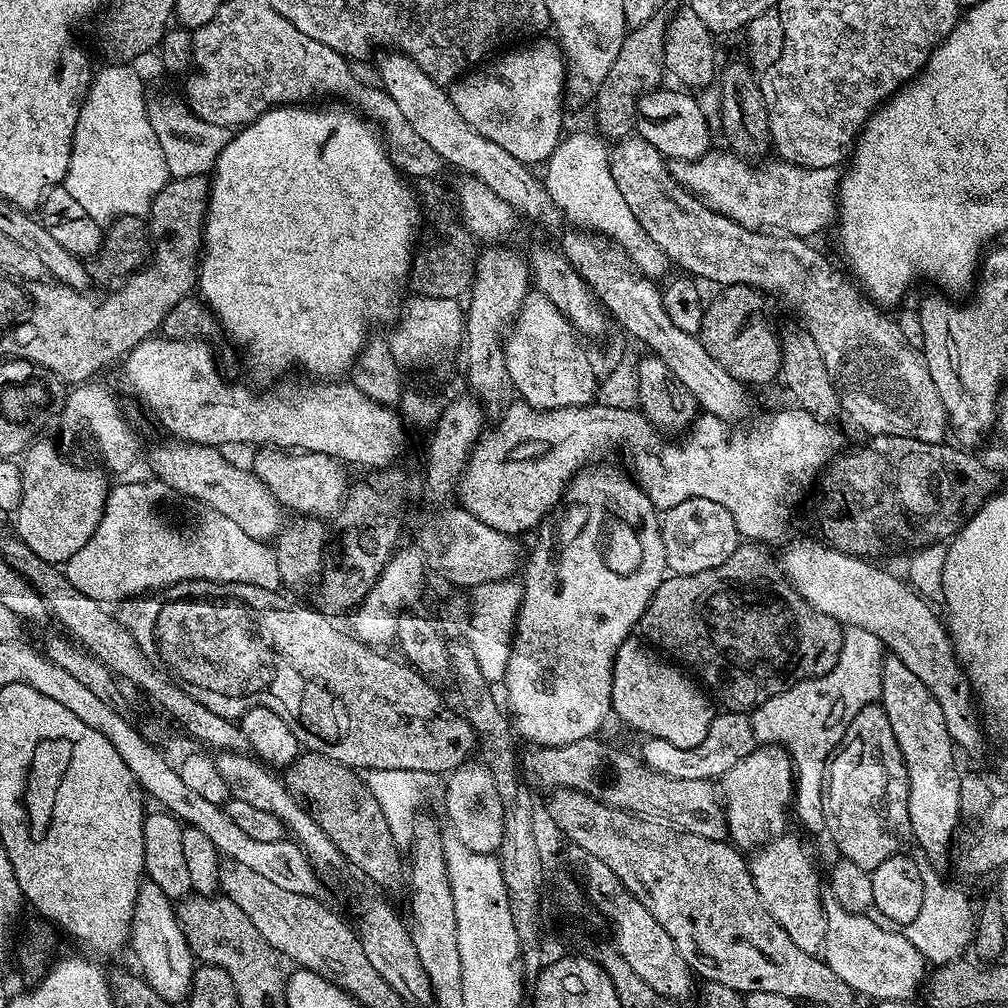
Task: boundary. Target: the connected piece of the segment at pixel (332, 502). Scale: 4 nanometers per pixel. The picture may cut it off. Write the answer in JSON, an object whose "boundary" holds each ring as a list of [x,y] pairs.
{"boundary":[[[260,446],[255,449],[256,457],[250,463],[251,471],[274,494],[281,509],[293,508],[296,514],[305,514],[327,521],[335,517],[342,506],[344,495],[350,487],[350,479],[344,473],[345,465],[321,452],[303,450],[285,450],[271,446]]]}

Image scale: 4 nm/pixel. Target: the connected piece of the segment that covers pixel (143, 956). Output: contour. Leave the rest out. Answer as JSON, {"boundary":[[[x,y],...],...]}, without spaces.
{"boundary":[[[152,881],[141,883],[129,932],[130,949],[139,957],[141,977],[158,995],[169,1004],[180,1003],[191,991],[196,964],[188,939],[176,916],[173,901]]]}

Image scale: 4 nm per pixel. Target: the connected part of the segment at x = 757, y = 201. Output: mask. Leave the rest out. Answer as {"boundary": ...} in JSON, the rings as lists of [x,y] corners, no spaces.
{"boundary":[[[709,150],[705,156],[697,160],[676,162],[671,165],[672,176],[679,184],[695,194],[707,208],[714,212],[722,212],[726,218],[738,222],[756,232],[775,232],[785,236],[803,236],[812,238],[828,223],[838,216],[838,185],[841,173],[836,168],[799,168],[796,164],[779,158],[772,158],[769,164],[761,168],[751,168],[747,159],[741,158],[731,150],[716,152]]]}

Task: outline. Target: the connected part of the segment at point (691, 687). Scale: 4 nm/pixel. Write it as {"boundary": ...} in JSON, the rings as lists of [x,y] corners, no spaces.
{"boundary":[[[639,637],[624,640],[612,667],[613,713],[647,737],[668,740],[680,749],[694,748],[703,741],[716,715],[713,701],[687,671],[662,659],[657,649]]]}

